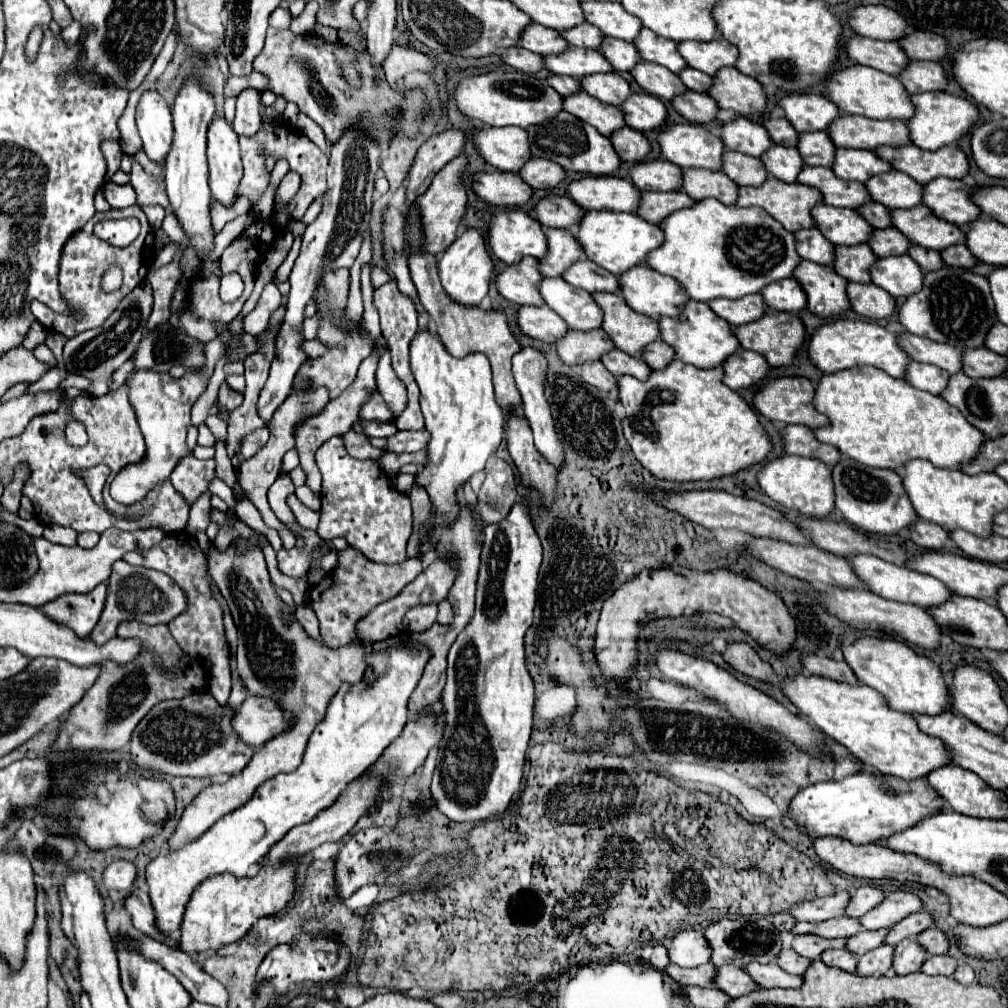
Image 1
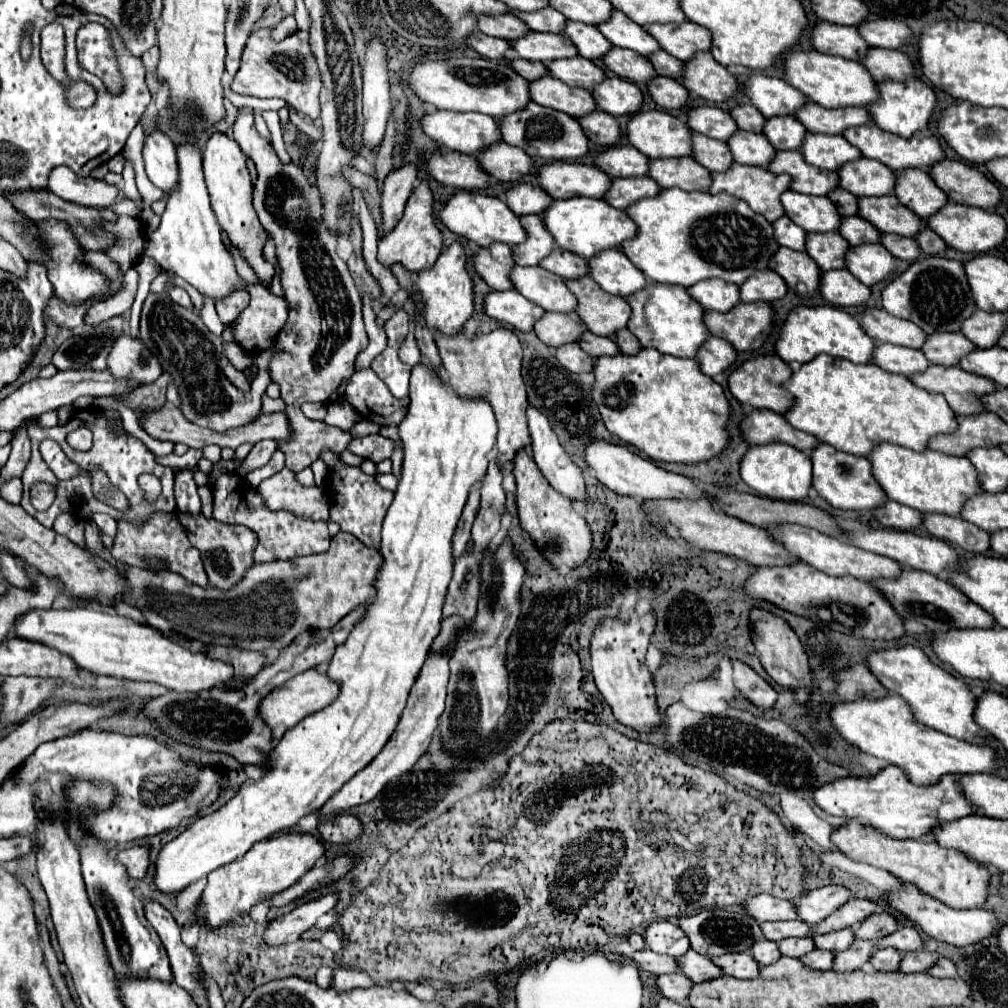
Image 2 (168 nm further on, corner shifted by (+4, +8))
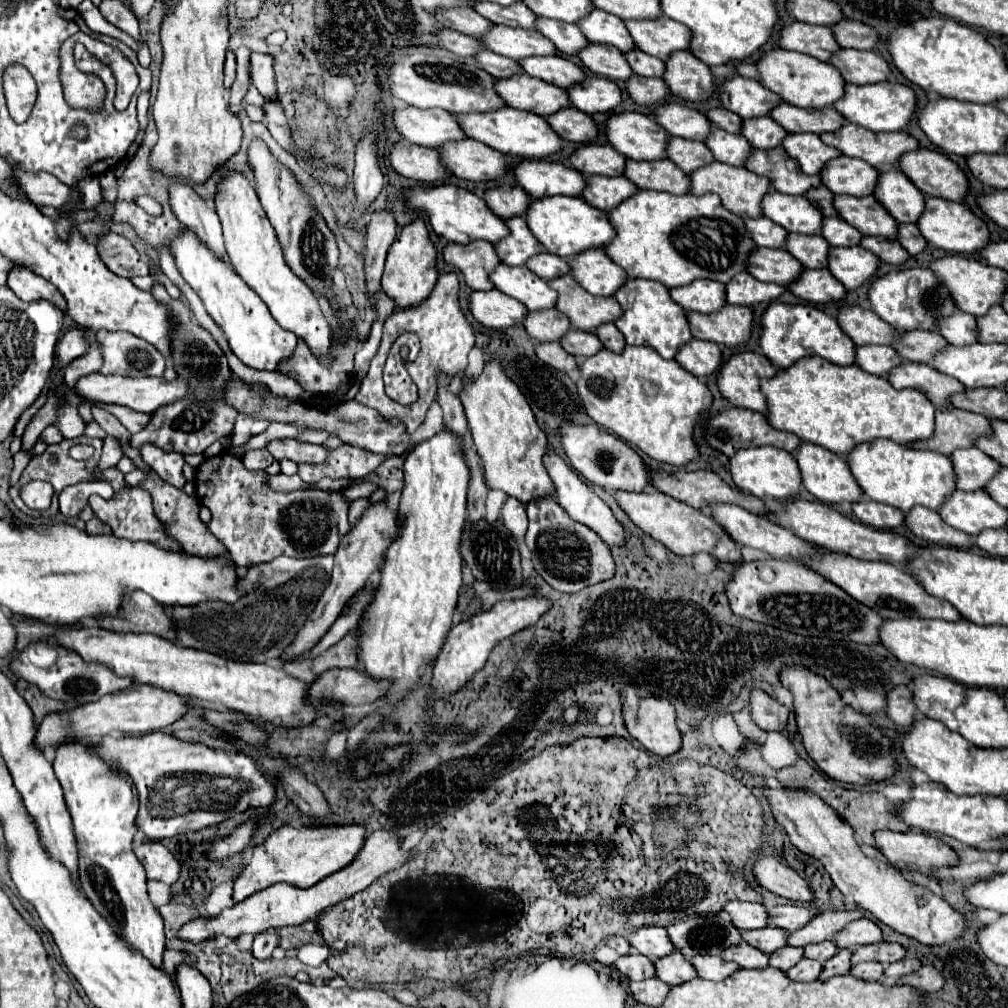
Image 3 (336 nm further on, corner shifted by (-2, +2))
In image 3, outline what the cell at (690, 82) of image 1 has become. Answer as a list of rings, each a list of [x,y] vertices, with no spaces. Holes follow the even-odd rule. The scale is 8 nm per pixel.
[[[631,50],[625,56],[627,56],[627,62],[631,64],[631,68],[633,68],[635,74],[663,78],[663,60],[647,56],[645,52],[639,52],[639,50]]]

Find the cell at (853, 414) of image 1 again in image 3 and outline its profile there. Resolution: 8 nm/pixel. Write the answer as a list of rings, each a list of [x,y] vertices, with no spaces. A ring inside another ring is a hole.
[[[803,358],[803,360],[799,360],[797,364],[793,364],[791,368],[779,370],[777,376],[773,376],[773,378],[769,378],[769,380],[763,380],[763,386],[761,386],[761,388],[763,388],[763,394],[767,396],[767,402],[769,402],[767,420],[769,420],[769,424],[771,424],[773,428],[793,432],[793,434],[797,434],[801,440],[819,444],[819,446],[823,446],[823,448],[827,448],[827,450],[831,450],[831,452],[835,452],[835,454],[839,454],[839,456],[847,456],[847,454],[849,454],[855,446],[859,446],[861,442],[871,442],[871,440],[875,440],[875,438],[889,438],[889,440],[893,440],[893,442],[897,442],[897,444],[901,444],[901,446],[909,446],[909,444],[913,444],[913,442],[931,438],[931,436],[933,436],[933,430],[935,430],[935,406],[931,404],[931,400],[927,400],[927,396],[923,396],[923,392],[915,392],[915,390],[895,390],[887,378],[881,378],[881,376],[873,376],[873,374],[869,374],[869,372],[863,372],[857,364],[839,368],[839,366],[835,366],[835,364],[827,362],[827,360]]]

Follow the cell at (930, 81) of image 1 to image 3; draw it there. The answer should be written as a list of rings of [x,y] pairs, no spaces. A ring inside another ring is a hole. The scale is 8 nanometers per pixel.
[[[839,50],[837,54],[831,56],[829,60],[843,78],[851,84],[877,84],[885,82],[891,74],[889,62],[877,54],[877,52],[867,52],[867,50]]]

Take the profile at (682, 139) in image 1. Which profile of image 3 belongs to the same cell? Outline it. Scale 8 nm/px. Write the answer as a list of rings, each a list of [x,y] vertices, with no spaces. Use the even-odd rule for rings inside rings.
[[[639,112],[613,114],[607,122],[607,138],[613,148],[631,160],[667,158],[667,132],[653,118]]]

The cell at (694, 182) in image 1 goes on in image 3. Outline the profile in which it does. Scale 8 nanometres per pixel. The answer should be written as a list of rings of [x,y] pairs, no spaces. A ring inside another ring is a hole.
[[[627,160],[625,176],[641,190],[657,190],[671,194],[687,194],[691,190],[691,178],[671,160],[635,162]]]

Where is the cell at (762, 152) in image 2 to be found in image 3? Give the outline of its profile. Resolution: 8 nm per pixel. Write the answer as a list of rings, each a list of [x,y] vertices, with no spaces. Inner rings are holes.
[[[715,128],[705,144],[713,152],[715,160],[731,166],[743,166],[747,156],[751,156],[751,144],[747,144],[741,134],[729,134],[721,128]]]

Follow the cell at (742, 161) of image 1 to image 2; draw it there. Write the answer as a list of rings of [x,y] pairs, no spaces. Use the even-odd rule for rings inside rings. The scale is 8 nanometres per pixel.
[[[693,134],[691,146],[693,146],[691,154],[693,160],[711,172],[727,170],[733,164],[733,158],[725,142],[713,142],[713,138],[705,138],[703,134]]]

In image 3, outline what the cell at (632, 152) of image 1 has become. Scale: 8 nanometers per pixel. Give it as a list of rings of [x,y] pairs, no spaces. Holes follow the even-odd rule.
[[[565,108],[549,116],[547,122],[551,124],[551,128],[555,128],[555,132],[559,132],[559,136],[563,136],[569,142],[589,144],[599,136],[599,128],[593,116],[579,112],[577,108]]]

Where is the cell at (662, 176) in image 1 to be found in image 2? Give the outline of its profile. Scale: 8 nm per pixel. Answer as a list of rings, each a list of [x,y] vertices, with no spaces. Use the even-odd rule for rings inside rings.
[[[615,144],[603,152],[597,152],[593,162],[609,178],[623,178],[645,176],[649,158],[645,158],[645,154],[641,154],[639,150],[633,150],[633,146],[629,144]]]

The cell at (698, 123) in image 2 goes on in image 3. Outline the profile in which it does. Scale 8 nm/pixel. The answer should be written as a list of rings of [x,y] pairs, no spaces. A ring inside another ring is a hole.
[[[667,104],[655,110],[655,122],[663,126],[671,136],[689,138],[689,140],[707,140],[713,130],[711,120],[699,110],[693,110],[683,104]]]

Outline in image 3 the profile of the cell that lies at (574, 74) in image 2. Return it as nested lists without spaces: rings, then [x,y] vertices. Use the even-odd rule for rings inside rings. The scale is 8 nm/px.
[[[535,56],[535,58],[525,58],[519,64],[529,76],[541,78],[549,84],[557,84],[559,88],[565,90],[571,88],[571,84],[579,84],[579,80],[585,78],[581,66],[561,56],[541,56],[541,58]]]

